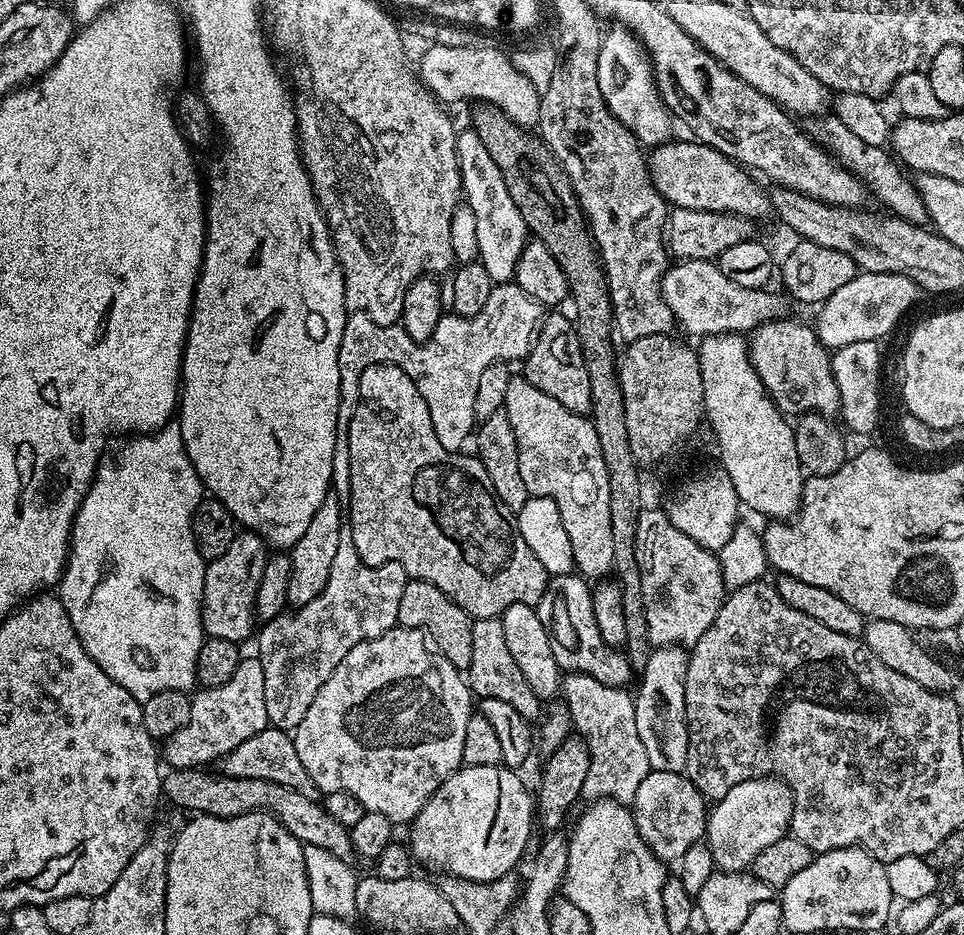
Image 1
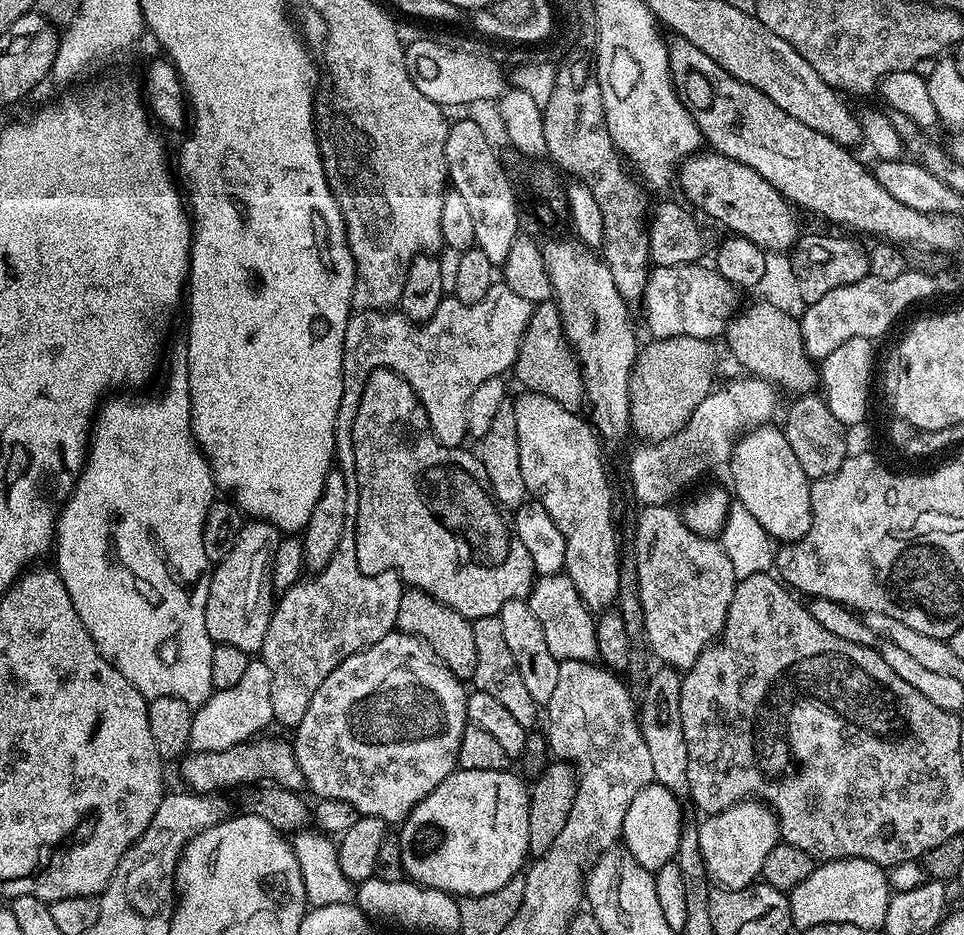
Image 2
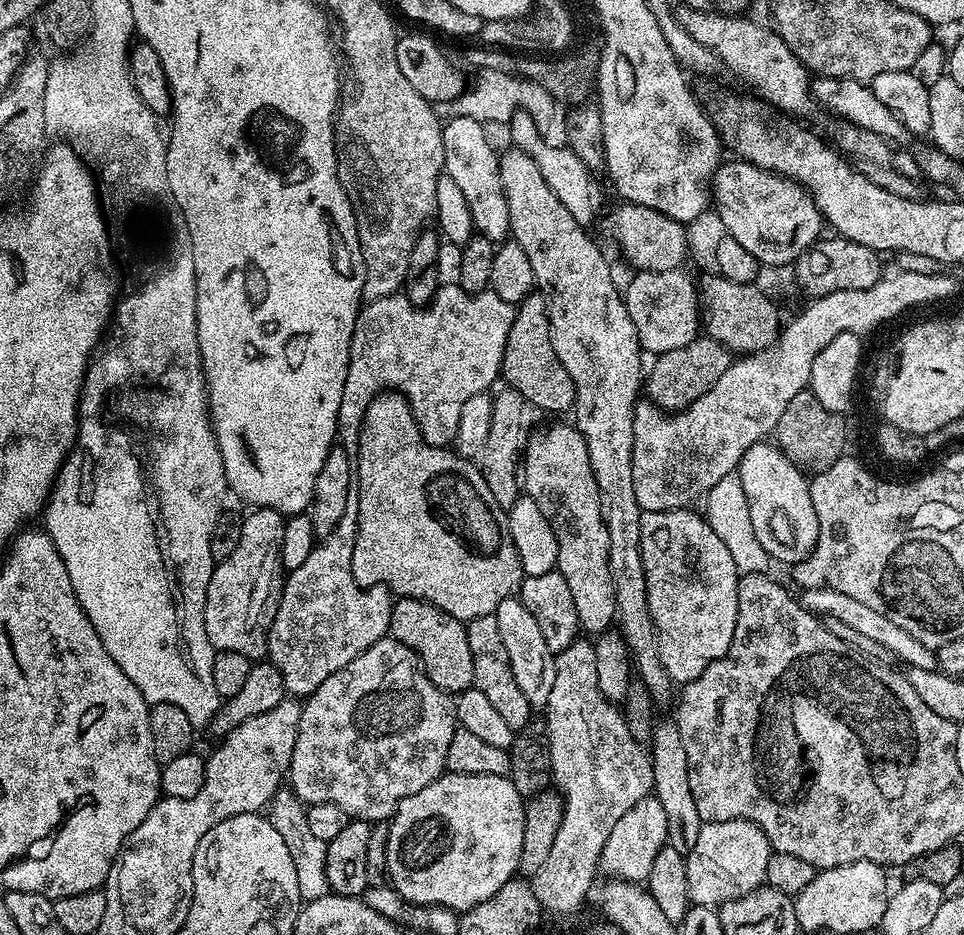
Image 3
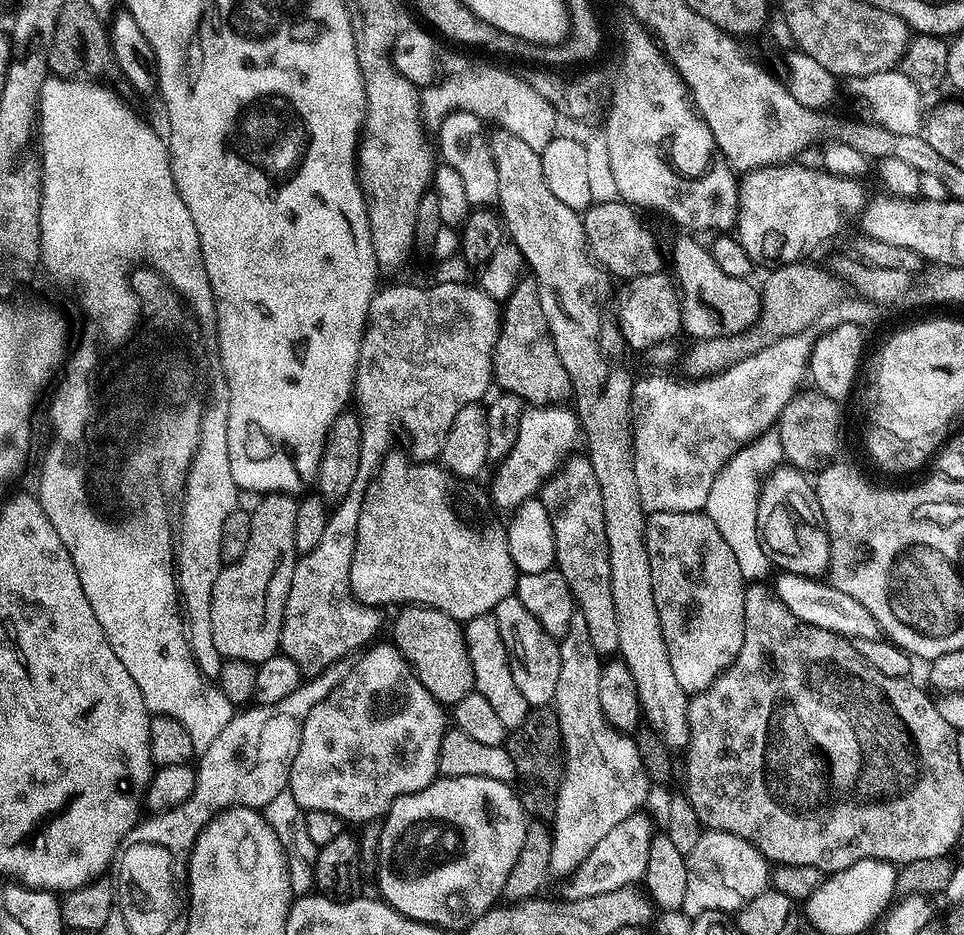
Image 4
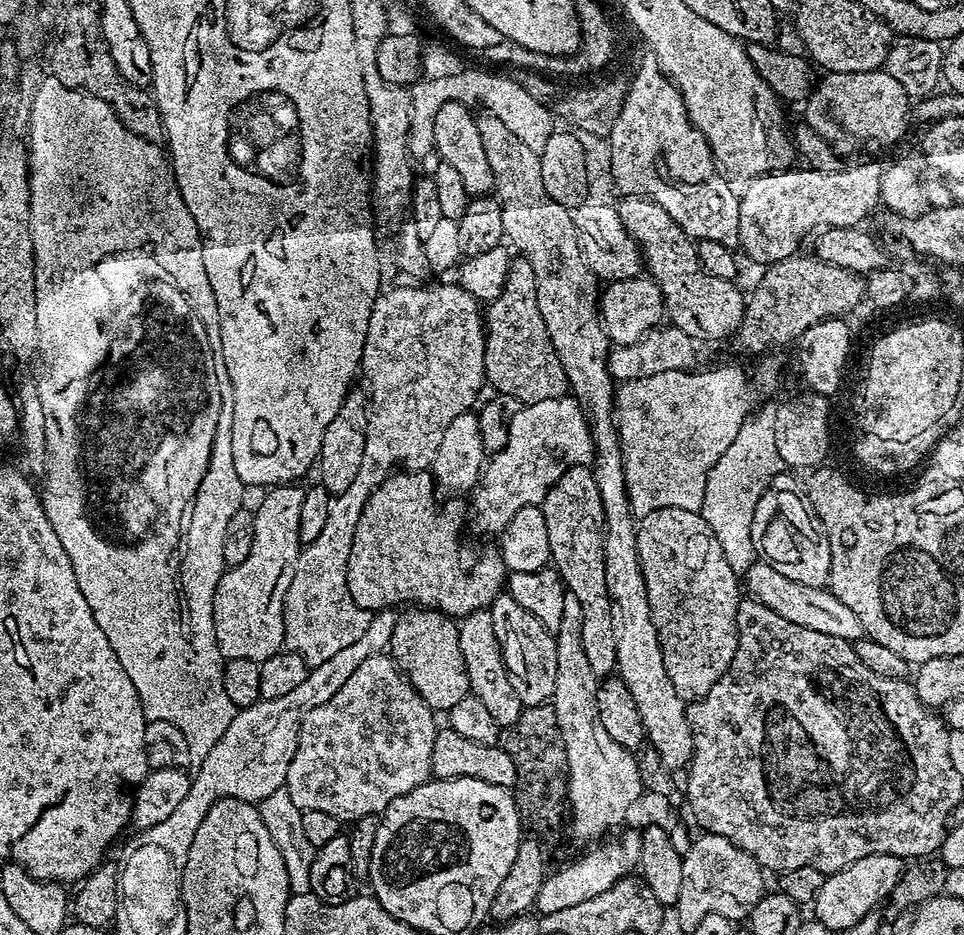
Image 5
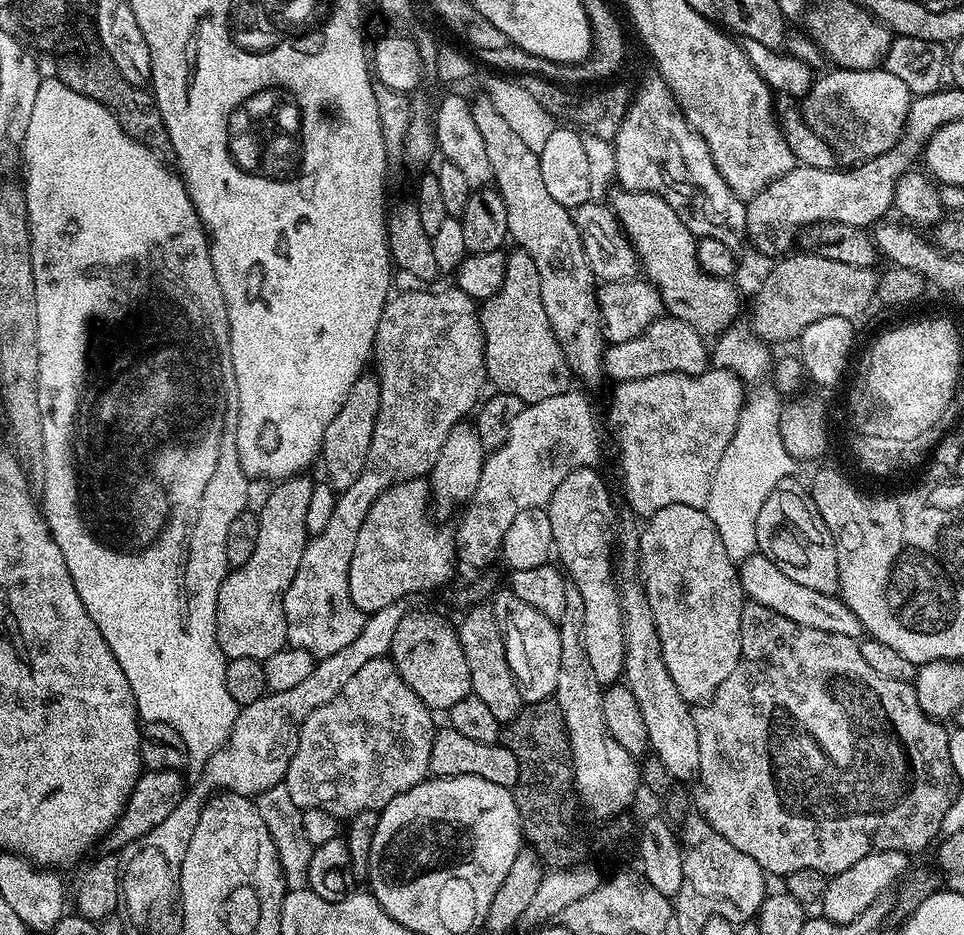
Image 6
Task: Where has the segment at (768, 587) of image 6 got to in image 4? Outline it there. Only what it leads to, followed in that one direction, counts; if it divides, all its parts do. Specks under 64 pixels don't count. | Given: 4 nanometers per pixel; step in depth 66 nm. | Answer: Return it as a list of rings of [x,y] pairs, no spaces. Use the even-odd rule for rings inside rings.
[[[786,572],[777,575],[774,591],[776,597],[802,622],[810,626],[818,626],[822,630],[830,630],[834,634],[851,638],[853,641],[858,638],[870,638],[871,640],[881,639],[882,633],[878,622],[874,622],[874,614],[862,606],[862,602],[854,602],[850,594],[842,594],[834,585],[825,582],[820,578],[811,576],[799,576],[793,572]]]

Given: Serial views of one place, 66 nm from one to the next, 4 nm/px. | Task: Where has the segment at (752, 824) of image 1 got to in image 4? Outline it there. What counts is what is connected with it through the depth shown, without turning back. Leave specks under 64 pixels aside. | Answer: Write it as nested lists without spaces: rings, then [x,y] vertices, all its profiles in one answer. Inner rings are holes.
[[[705,831],[686,859],[686,902],[682,912],[688,918],[695,918],[704,912],[739,913],[741,908],[764,893],[770,884],[769,861],[749,840],[729,832]]]

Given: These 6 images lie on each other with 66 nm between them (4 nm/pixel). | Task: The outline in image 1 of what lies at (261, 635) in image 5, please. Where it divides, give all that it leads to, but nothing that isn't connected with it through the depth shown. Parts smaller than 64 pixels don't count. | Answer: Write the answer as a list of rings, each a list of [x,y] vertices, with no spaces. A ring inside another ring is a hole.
[[[240,530],[224,553],[207,561],[200,607],[205,637],[226,638],[230,642],[240,644],[248,635],[253,635],[252,624],[254,625],[256,620],[258,582],[262,578],[264,563],[269,555],[266,541],[257,532]]]

